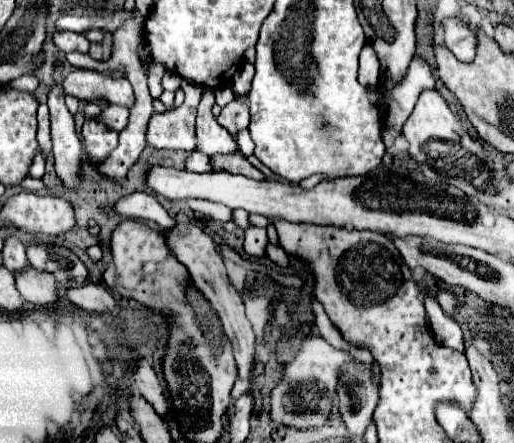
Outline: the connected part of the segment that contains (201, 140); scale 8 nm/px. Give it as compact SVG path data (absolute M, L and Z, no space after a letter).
M203 89L203 97L197 109L197 151L205 155L215 153L233 153L237 151L237 143L233 137L223 129L215 115L211 113L211 107L215 105L215 93L211 89Z

